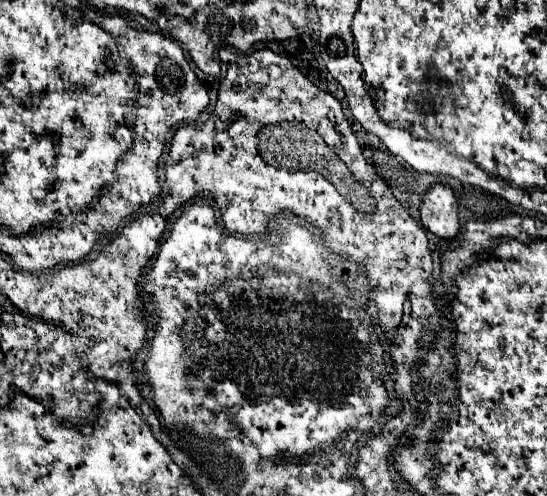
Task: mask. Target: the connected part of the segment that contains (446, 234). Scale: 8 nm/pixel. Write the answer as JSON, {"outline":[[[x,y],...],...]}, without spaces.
{"outline":[[[435,182],[419,206],[423,226],[439,238],[455,238],[459,232],[459,208],[453,190],[447,184]]]}

